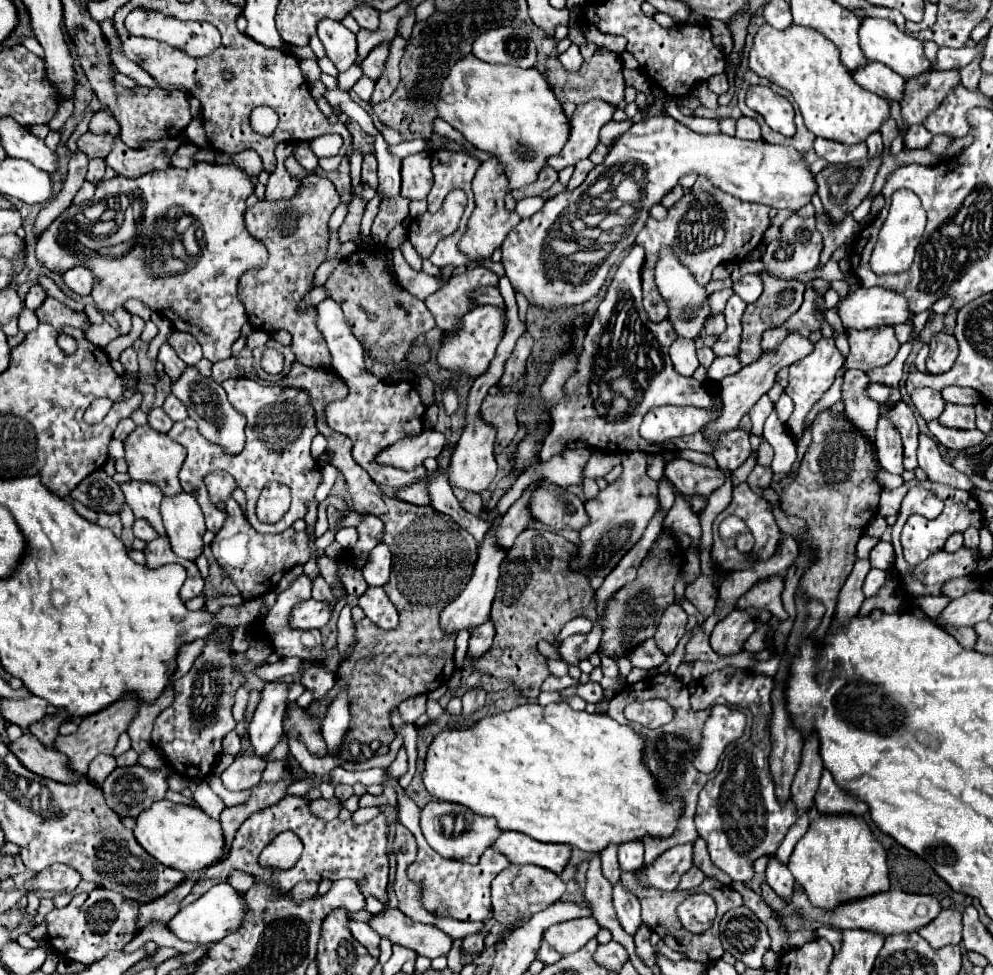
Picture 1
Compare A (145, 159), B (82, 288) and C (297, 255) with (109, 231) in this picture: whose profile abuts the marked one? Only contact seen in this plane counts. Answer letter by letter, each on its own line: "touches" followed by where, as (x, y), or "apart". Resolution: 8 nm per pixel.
A: touches (142, 174)
B: touches (90, 271)
C: touches (252, 268)

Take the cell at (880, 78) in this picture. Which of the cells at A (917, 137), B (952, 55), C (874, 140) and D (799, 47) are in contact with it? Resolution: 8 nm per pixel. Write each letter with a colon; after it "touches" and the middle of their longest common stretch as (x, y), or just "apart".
A: apart
B: apart
C: apart
D: touches (864, 87)

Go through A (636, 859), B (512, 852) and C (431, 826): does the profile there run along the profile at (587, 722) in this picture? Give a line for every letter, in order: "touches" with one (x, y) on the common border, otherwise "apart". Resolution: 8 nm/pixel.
A: touches (629, 841)
B: touches (536, 839)
C: touches (471, 811)

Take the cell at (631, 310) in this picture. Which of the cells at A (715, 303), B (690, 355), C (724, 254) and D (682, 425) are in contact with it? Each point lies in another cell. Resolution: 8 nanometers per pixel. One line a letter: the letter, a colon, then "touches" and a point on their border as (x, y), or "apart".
A: apart
B: touches (672, 362)
C: touches (641, 288)
D: touches (663, 405)

